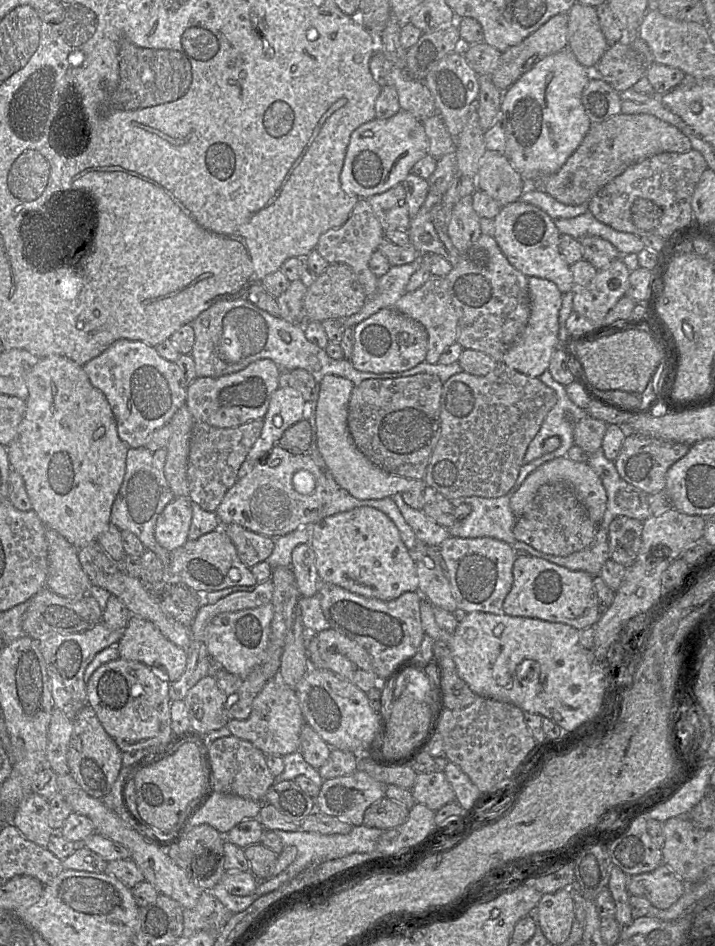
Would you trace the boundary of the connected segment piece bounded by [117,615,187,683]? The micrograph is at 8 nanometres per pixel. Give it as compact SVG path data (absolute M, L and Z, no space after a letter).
M131 615L120 641L117 643L120 658L138 661L161 674L168 682L177 681L186 668L187 652L168 640L150 621Z

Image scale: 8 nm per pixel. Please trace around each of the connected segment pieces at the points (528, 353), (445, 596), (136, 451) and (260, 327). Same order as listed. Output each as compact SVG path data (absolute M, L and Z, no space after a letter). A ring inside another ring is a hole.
M528 277L530 295L530 316L528 322L504 355L503 363L511 369L529 377L540 377L548 369L551 356L560 349L559 310L563 293L550 280L539 277Z
M411 551L419 579L418 592L433 607L453 613L457 603L452 595L451 585L445 573L445 563L435 565L434 561L420 551Z
M146 447L128 449L126 472L112 505L110 520L111 524L114 524L120 531L126 530L135 534L147 550L151 550L159 557L165 568L168 582L180 583L179 579L170 572L170 552L157 543L154 535L158 516L175 498L164 474L166 457L166 448L156 451L151 451Z
M245 298L218 301L199 314L190 324L195 333L195 342L190 355L195 362L197 377L217 378L232 374L259 359L271 359L282 371L291 372L298 368L304 369L314 377L315 386L319 386L326 375L346 378L354 386L368 379L396 379L419 373L436 375L444 383L451 376L463 371L458 361L448 365L429 364L424 361L403 372L382 374L361 372L353 367L350 360L344 358L335 360L329 357L324 349L307 340L304 325L294 325L280 317L272 316ZM310 356L318 358L319 370L314 370L309 365L308 358Z

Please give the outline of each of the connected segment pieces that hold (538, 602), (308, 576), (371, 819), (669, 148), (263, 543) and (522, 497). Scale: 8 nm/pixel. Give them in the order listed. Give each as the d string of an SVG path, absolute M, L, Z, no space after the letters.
M531 555L516 558L512 571L512 587L502 606L504 614L564 623L577 630L592 627L598 621L601 612L593 576L587 572L572 571Z
M310 543L299 544L292 551L291 568L302 597L318 593L320 578L315 563L315 553Z
M384 797L366 809L363 824L388 830L404 824L408 817L409 809L404 804Z
M618 114L601 123L591 123L583 141L554 174L527 180L528 188L537 188L559 202L577 206L589 200L629 166L664 152L686 153L692 149L687 136L675 126L650 114Z
M237 524L221 526L233 542L239 559L249 568L267 561L274 549L274 539L252 532Z
M567 456L545 462L526 477L510 499L510 508L515 516L519 517L524 513L525 508L532 501L540 486L552 481L568 483L586 509L590 520L597 526L601 524L607 504L607 494L601 479L588 463L573 461Z

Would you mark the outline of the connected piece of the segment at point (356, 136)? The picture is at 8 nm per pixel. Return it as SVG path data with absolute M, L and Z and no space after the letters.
M400 109L389 118L374 118L351 134L340 174L341 186L360 198L383 193L405 180L414 164L427 154L429 138L423 123L412 113Z

